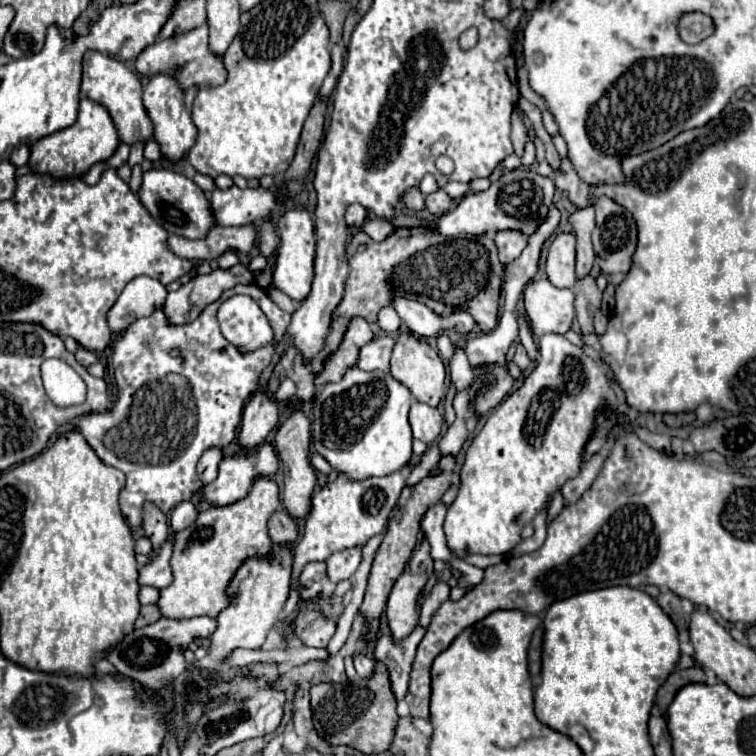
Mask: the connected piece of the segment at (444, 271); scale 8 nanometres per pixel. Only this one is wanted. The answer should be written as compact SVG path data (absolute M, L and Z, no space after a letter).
M397 228L383 242L371 240L365 232L357 232L347 244L347 260L351 272L345 282L345 296L333 312L333 328L321 352L313 358L313 364L301 360L301 352L289 346L275 364L269 388L277 390L283 378L291 378L297 386L295 400L303 402L315 396L311 382L313 374L321 370L325 358L337 350L347 322L353 316L363 316L367 322L377 322L377 312L389 306L391 296L407 296L429 306L439 316L449 316L459 310L467 310L483 332L489 332L497 324L497 300L503 282L503 264L497 260L497 246L489 236L461 236L445 238L431 228Z

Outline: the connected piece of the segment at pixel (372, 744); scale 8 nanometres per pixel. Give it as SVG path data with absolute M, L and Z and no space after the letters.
M377 662L373 676L369 680L359 678L345 684L321 682L311 686L311 710L313 710L313 726L321 738L329 744L341 746L347 744L363 754L381 754L389 748L393 740L393 728L397 726L397 700L391 692L389 674L385 664Z

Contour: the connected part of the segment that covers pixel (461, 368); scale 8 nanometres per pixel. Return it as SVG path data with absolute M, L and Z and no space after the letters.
M453 344L453 356L451 356L451 360L449 360L449 372L451 372L453 384L457 386L457 392L459 392L459 390L465 390L465 388L469 386L473 374L471 374L469 360L467 360L467 354L465 354L463 346Z

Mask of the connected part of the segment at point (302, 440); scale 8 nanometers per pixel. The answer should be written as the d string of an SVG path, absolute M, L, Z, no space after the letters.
M293 410L289 418L285 418L279 428L277 428L277 434L275 434L275 448L277 448L277 454L283 462L283 472L285 472L285 490L283 490L283 504L287 508L287 512L295 518L303 518L311 504L309 504L309 498L311 498L311 492L315 488L315 470L311 468L309 464L309 458L307 458L307 452L309 452L309 438L311 438L311 430L309 430L309 420L307 416L303 414L303 410Z

